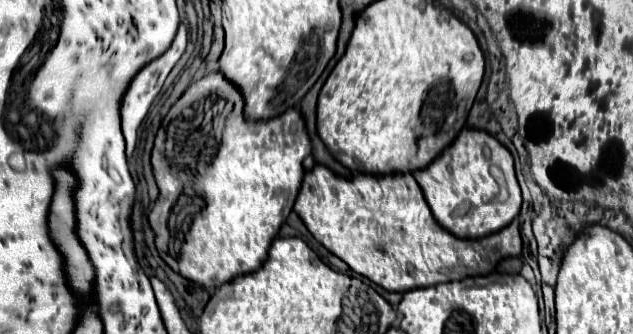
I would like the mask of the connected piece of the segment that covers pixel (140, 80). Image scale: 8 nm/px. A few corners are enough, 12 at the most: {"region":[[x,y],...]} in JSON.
{"region":[[187,30],[131,80],[121,124],[127,154],[167,74],[185,52]]}

